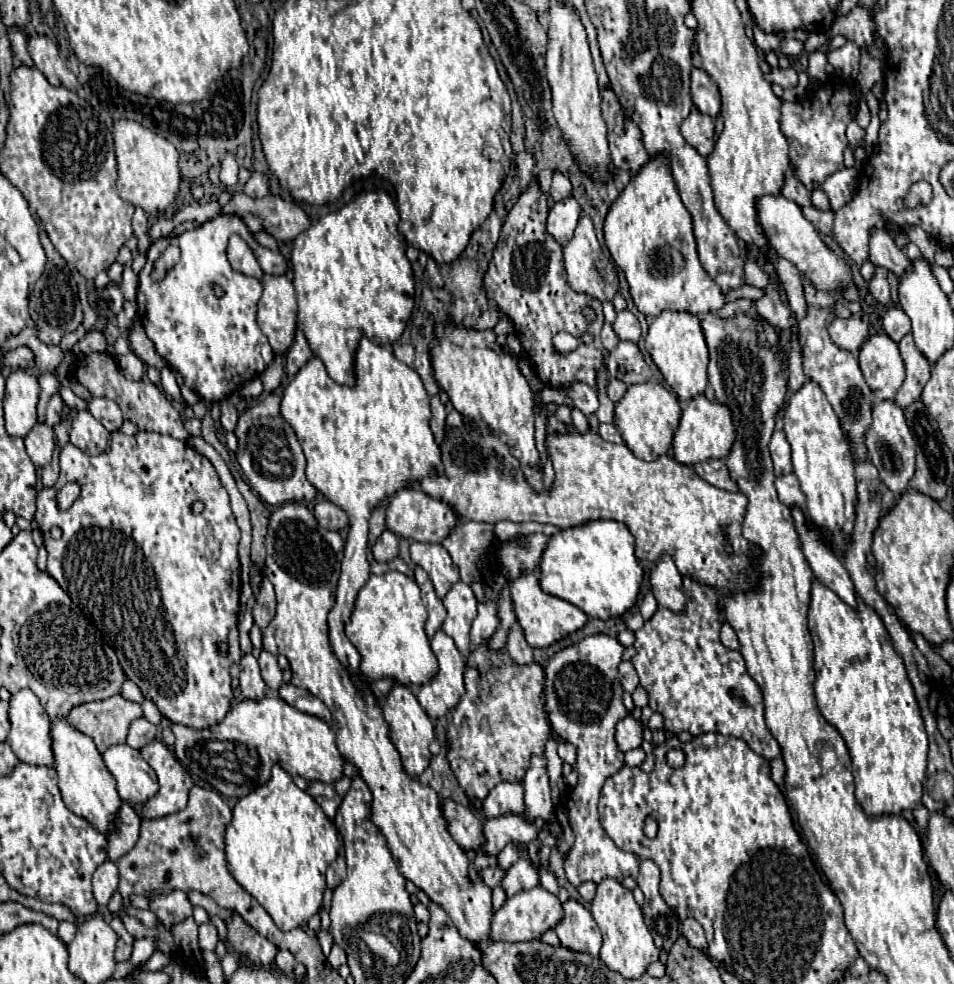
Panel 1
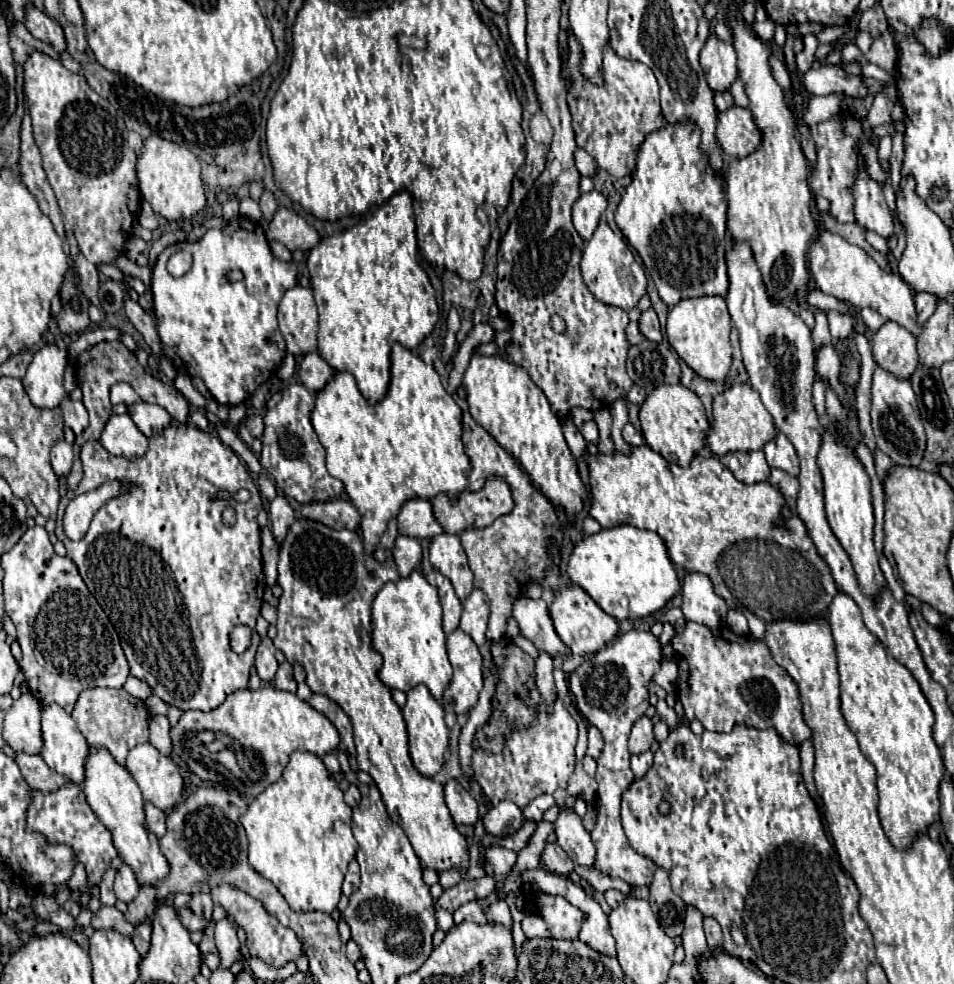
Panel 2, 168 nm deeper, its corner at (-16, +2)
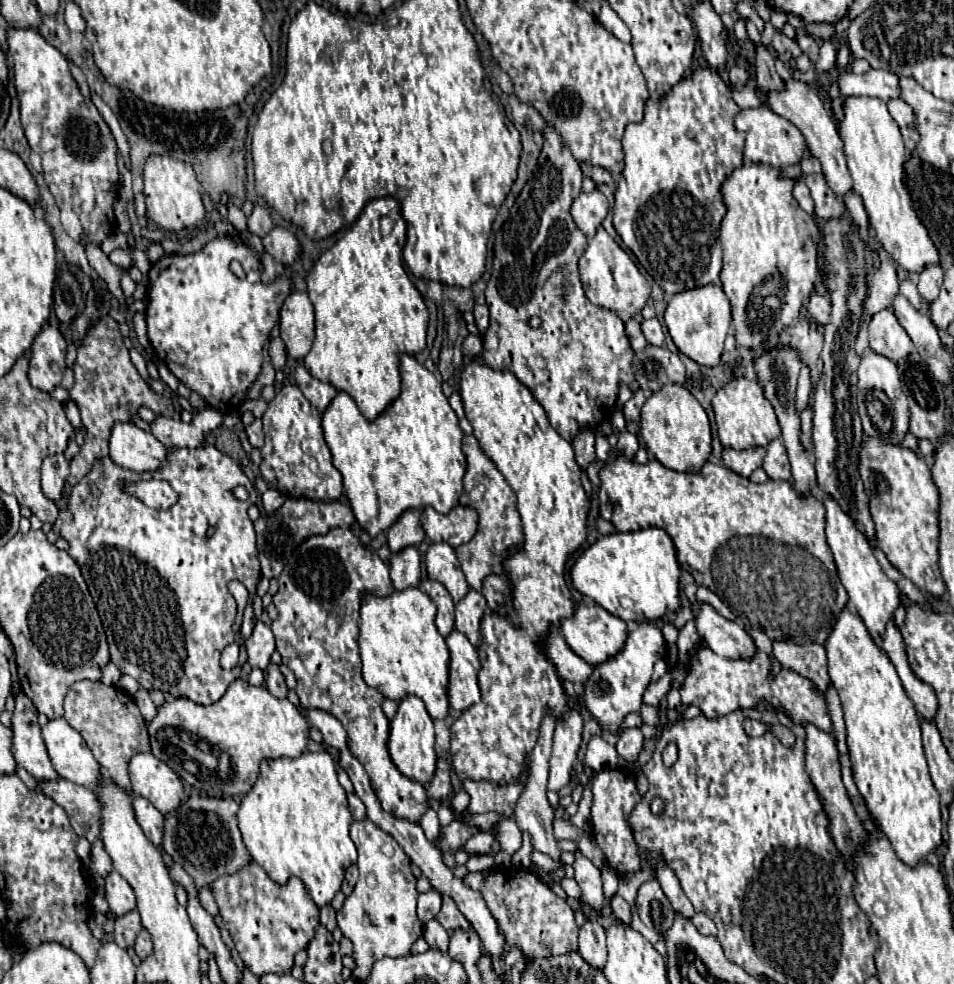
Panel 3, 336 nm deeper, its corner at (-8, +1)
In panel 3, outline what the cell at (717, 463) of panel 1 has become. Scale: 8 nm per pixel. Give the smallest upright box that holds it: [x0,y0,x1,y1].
[722,448,764,478]

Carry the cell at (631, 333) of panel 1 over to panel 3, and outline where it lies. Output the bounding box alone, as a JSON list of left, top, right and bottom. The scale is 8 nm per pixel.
[642,318,664,346]

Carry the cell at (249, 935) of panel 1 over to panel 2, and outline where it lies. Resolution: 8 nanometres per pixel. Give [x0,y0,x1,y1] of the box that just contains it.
[212,883,304,967]

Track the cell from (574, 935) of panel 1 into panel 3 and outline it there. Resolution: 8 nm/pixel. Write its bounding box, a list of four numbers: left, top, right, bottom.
[578,920,606,968]

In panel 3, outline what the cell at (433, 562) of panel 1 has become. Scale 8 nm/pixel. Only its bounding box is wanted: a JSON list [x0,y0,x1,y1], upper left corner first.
[424,542,470,602]

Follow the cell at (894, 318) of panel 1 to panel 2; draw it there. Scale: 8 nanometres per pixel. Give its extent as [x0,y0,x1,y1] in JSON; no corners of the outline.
[916,293,938,323]

